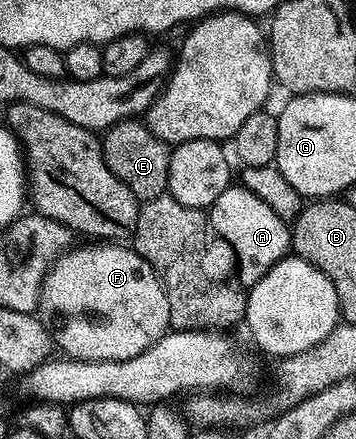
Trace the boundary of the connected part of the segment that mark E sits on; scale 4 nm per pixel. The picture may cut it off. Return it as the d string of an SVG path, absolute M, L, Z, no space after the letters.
M129 119L111 125L103 134L102 144L106 167L110 167L110 171L114 171L114 175L118 175L118 179L126 183L126 187L130 187L137 201L143 203L168 193L172 149L167 141L153 135L143 120Z

